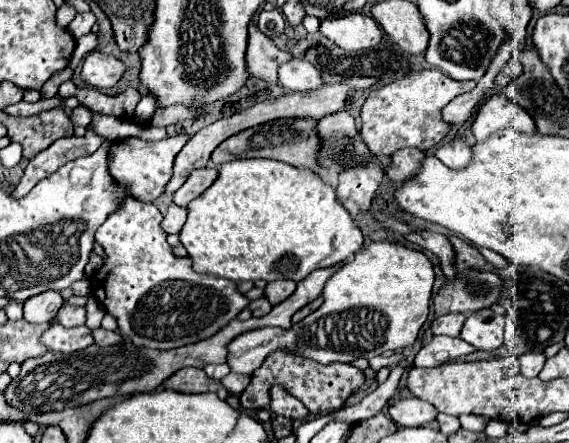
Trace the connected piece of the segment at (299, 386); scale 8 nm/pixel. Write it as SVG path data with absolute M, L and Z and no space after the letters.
M274 351L274 353L270 353L270 357L266 357L264 365L260 369L256 369L256 373L252 373L250 385L240 395L242 407L252 409L252 411L260 411L260 409L268 407L272 385L280 385L280 387L288 389L288 393L292 393L296 399L300 399L310 413L318 415L318 413L328 413L328 411L340 409L346 403L346 399L358 387L364 385L364 373L360 369L356 369L354 365L346 365L346 363L318 365L314 361L296 357L292 353Z

